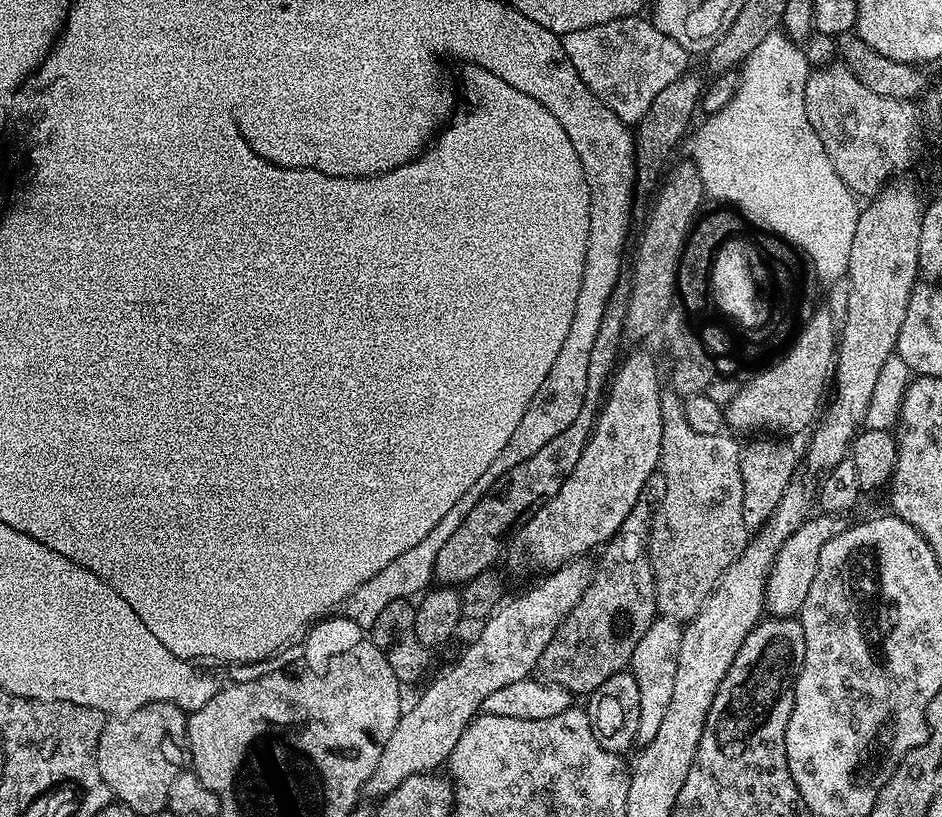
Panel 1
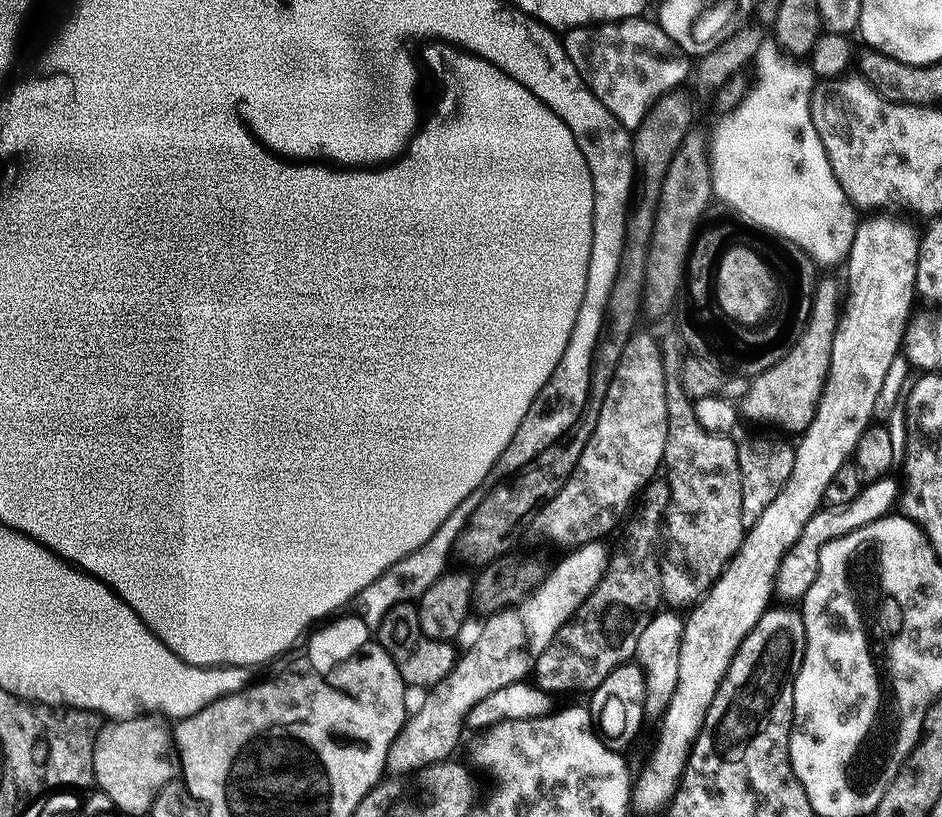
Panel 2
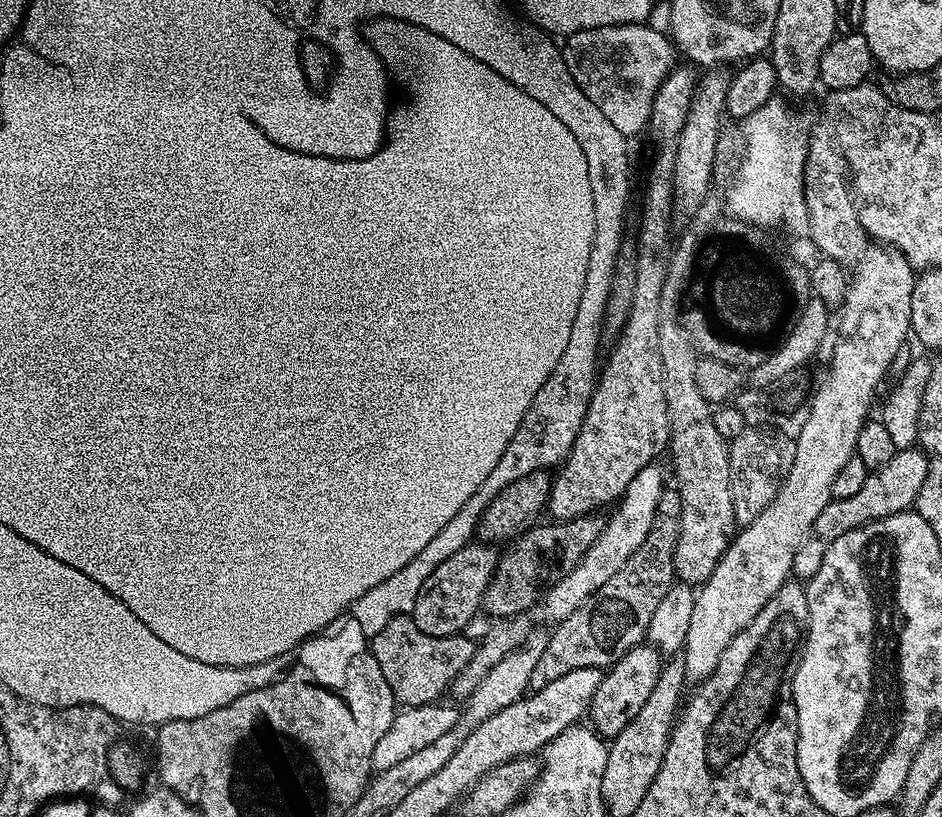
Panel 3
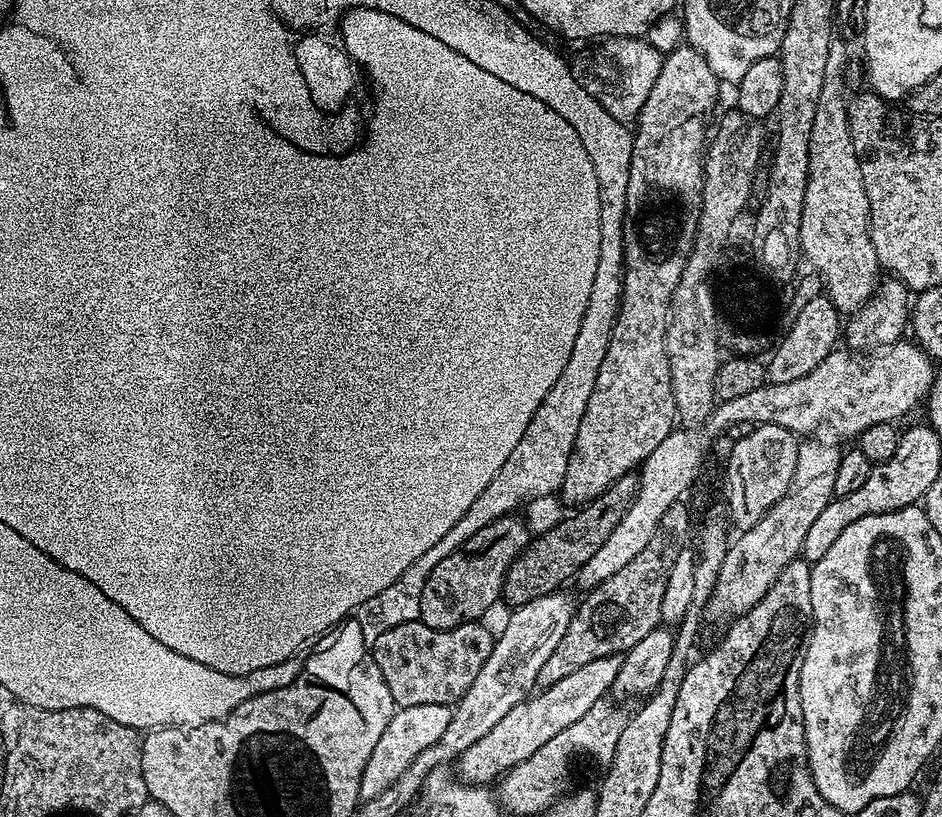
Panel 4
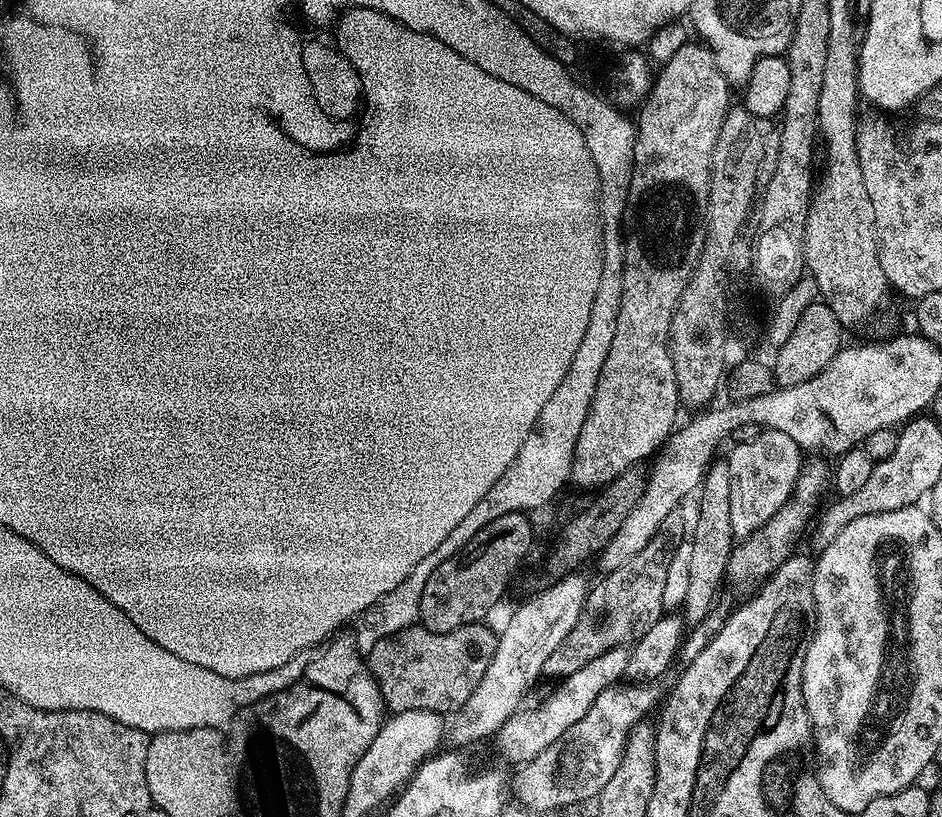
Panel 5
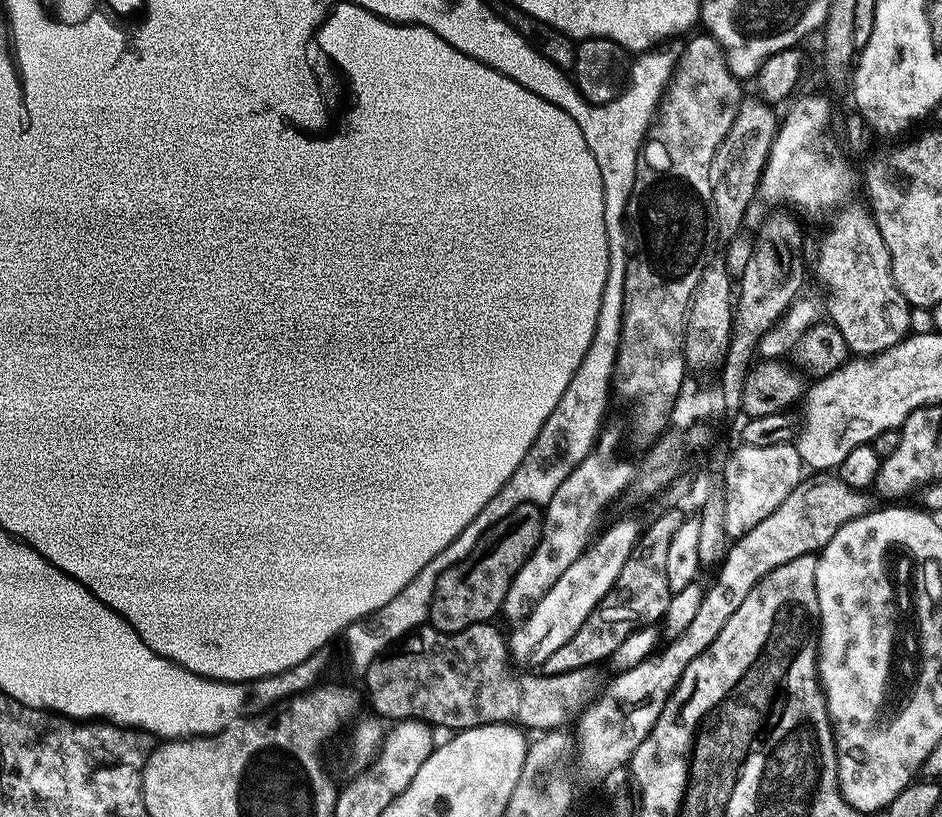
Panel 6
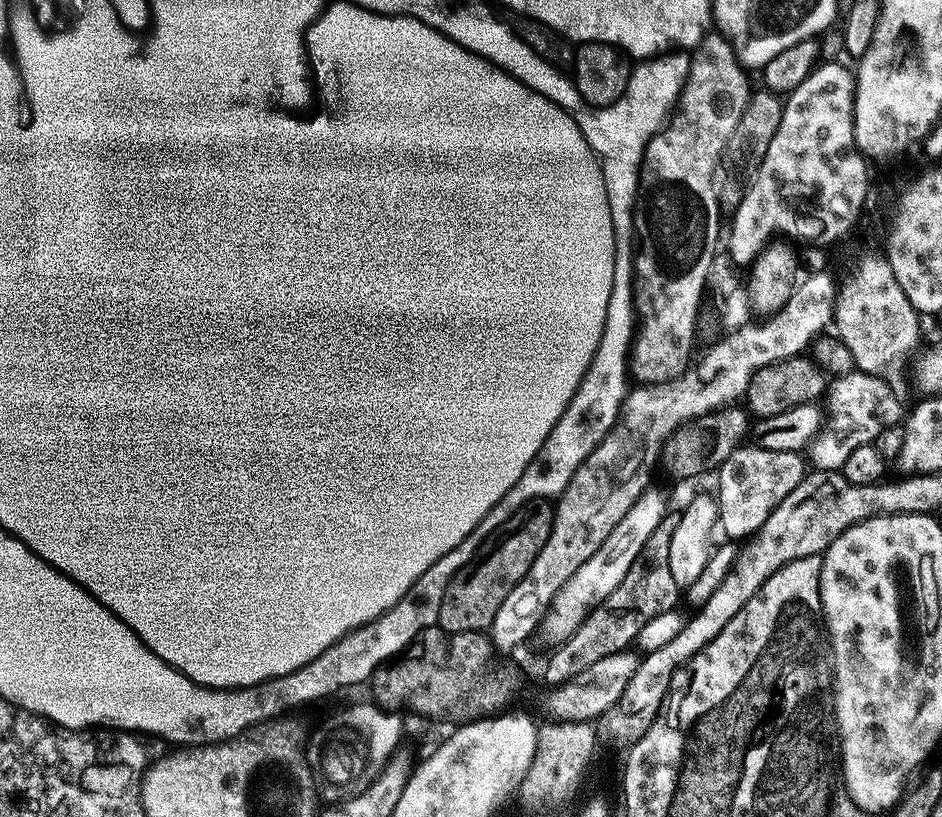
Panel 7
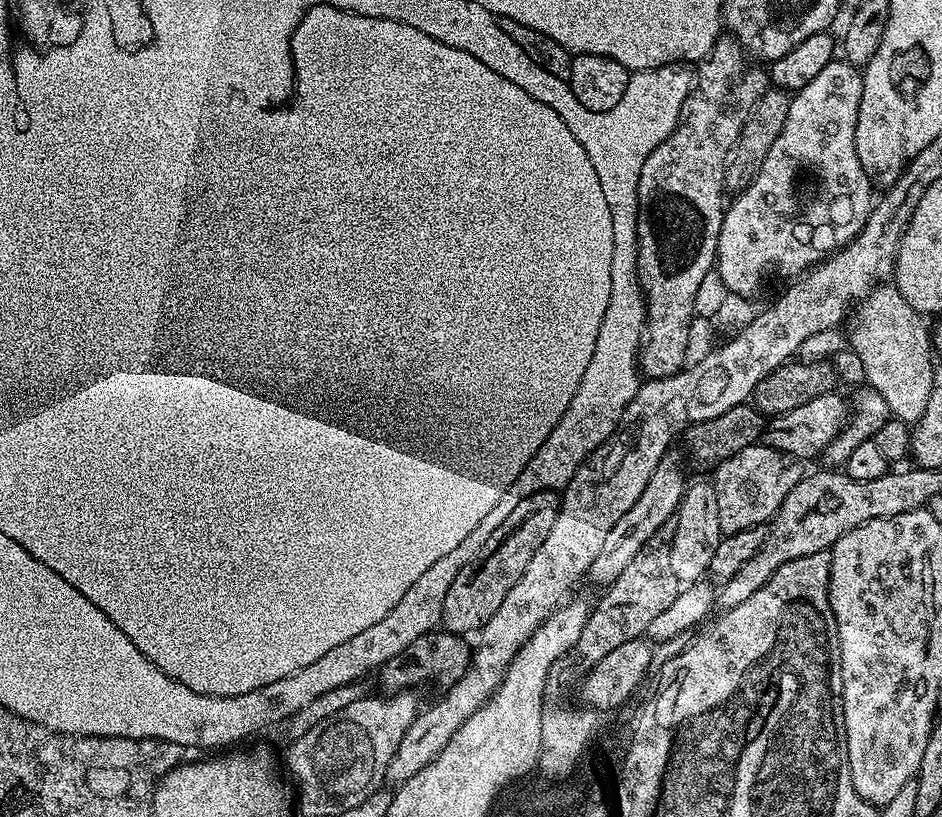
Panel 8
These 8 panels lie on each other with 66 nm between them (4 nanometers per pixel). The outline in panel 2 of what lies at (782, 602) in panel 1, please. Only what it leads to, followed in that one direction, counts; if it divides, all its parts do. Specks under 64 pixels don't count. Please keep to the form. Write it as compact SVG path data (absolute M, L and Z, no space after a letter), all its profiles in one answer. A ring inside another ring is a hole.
M889 474L880 476L876 480L867 481L861 487L858 498L846 502L846 506L829 504L821 507L820 511L814 514L814 518L810 518L810 522L806 522L802 534L798 536L798 542L794 542L794 546L790 546L790 550L784 556L778 568L774 592L779 599L780 596L784 599L781 601L799 601L806 594L806 590L810 590L814 578L818 578L820 548L826 546L826 542L830 542L834 538L842 538L870 522L880 520L897 507L902 493L902 484L899 479L895 480L894 477L895 475Z

